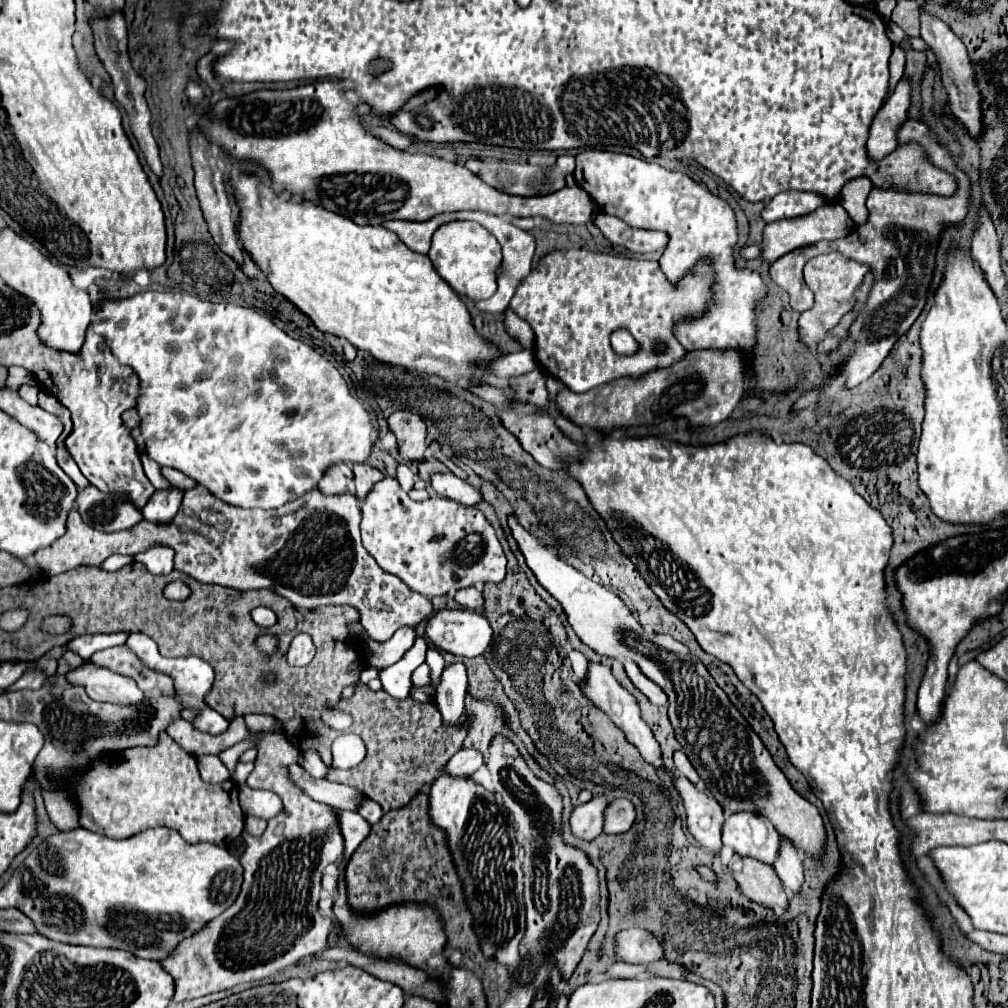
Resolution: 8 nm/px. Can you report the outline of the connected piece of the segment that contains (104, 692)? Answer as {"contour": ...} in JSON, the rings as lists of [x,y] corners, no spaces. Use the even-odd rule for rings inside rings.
{"contour":[[[84,660],[82,666],[70,670],[66,680],[72,686],[82,686],[92,700],[112,704],[138,704],[144,700],[142,690],[132,678],[114,674],[112,670],[96,666],[90,660]]]}

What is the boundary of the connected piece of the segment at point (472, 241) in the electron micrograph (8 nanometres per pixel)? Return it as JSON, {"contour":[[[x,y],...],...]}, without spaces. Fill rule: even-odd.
{"contour":[[[448,222],[440,226],[432,238],[432,248],[428,252],[438,274],[458,292],[470,300],[482,300],[494,296],[498,284],[494,272],[502,262],[502,250],[498,240],[482,228],[478,222]]]}

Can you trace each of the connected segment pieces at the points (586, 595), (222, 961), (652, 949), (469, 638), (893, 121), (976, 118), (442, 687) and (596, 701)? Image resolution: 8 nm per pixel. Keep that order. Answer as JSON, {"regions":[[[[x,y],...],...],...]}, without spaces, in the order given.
{"regions":[[[[514,514],[508,516],[508,526],[526,558],[528,568],[562,604],[578,638],[602,656],[610,654],[612,658],[634,660],[642,674],[664,690],[668,696],[668,718],[674,726],[676,738],[718,804],[728,806],[732,812],[760,812],[768,816],[782,836],[790,838],[806,854],[818,856],[826,840],[818,808],[790,788],[790,782],[774,764],[758,734],[752,732],[744,716],[734,708],[734,704],[730,704],[726,692],[714,682],[700,660],[688,652],[686,644],[668,634],[646,632],[632,612],[628,612],[620,596],[560,560],[554,552],[540,544],[532,532],[518,524]]],[[[284,733],[261,735],[254,762],[256,768],[246,783],[253,789],[278,794],[282,810],[268,820],[268,828],[262,836],[250,836],[245,829],[242,832],[246,852],[240,858],[244,866],[244,884],[238,900],[200,932],[182,940],[176,952],[162,962],[164,970],[176,980],[174,1002],[200,998],[228,990],[240,982],[262,980],[286,970],[300,960],[322,952],[332,928],[332,918],[320,914],[318,900],[324,868],[338,862],[344,854],[338,816],[328,804],[324,806],[310,796],[304,796],[304,792],[288,778],[288,766],[297,763],[300,751],[288,742]]],[[[628,928],[618,932],[616,954],[624,962],[650,964],[664,958],[664,946],[656,940],[654,934],[650,934],[650,930]]],[[[440,610],[426,626],[426,638],[440,650],[454,656],[474,658],[486,652],[492,642],[490,622],[474,610]]],[[[902,76],[894,94],[886,100],[878,116],[870,126],[868,154],[872,160],[880,160],[894,152],[898,146],[898,128],[908,120],[908,108],[912,104],[912,84],[908,76]]],[[[924,8],[920,10],[920,38],[932,46],[934,54],[938,56],[938,64],[940,64],[940,72],[942,72],[942,82],[950,94],[950,108],[952,112],[964,122],[964,126],[970,130],[970,134],[974,138],[982,136],[982,90],[976,84],[976,76],[974,76],[974,64],[968,56],[966,46],[962,44],[962,40],[950,30],[950,26],[940,20],[938,16],[926,12]]],[[[462,662],[448,664],[434,686],[434,704],[440,710],[446,724],[456,724],[464,714],[464,696],[466,696],[466,668]]],[[[588,662],[586,680],[580,682],[578,686],[580,686],[582,694],[584,694],[596,708],[600,708],[602,712],[606,712],[606,714],[610,716],[610,720],[612,720],[616,726],[620,726],[620,728],[624,730],[626,738],[640,750],[640,754],[642,754],[642,758],[644,758],[646,762],[650,762],[650,764],[656,766],[656,768],[662,768],[662,766],[664,766],[664,764],[662,764],[662,758],[660,758],[660,746],[658,746],[656,738],[652,736],[652,730],[648,728],[648,724],[642,720],[636,698],[634,698],[630,692],[626,692],[626,690],[616,682],[616,678],[612,676],[610,668],[602,666],[602,664],[598,664],[598,662]]]]}

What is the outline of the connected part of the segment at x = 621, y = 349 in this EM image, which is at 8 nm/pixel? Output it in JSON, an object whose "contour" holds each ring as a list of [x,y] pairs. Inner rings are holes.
{"contour":[[[625,329],[616,330],[616,332],[612,334],[610,342],[612,342],[612,348],[614,348],[618,354],[622,354],[622,356],[634,354],[634,352],[638,350],[638,344],[634,342],[634,338]]]}

